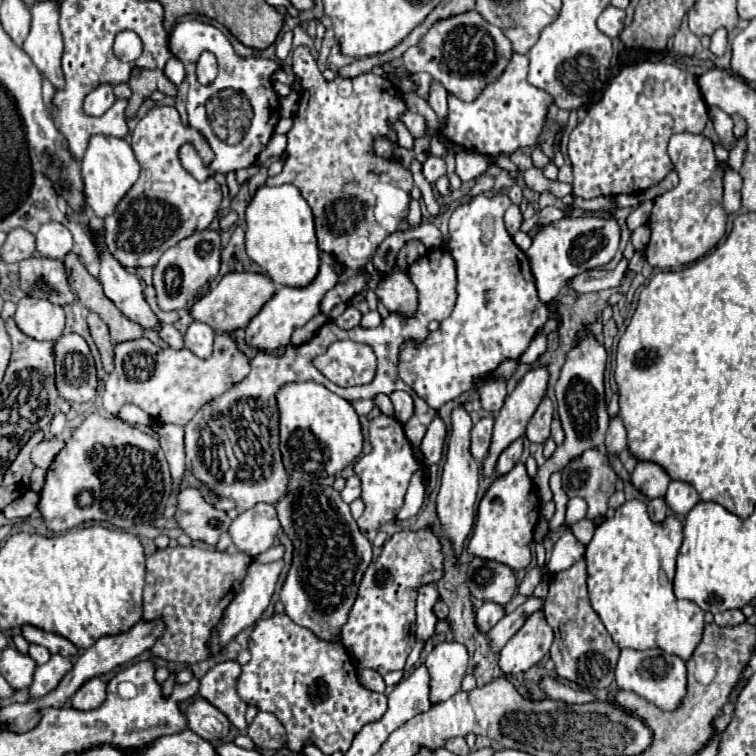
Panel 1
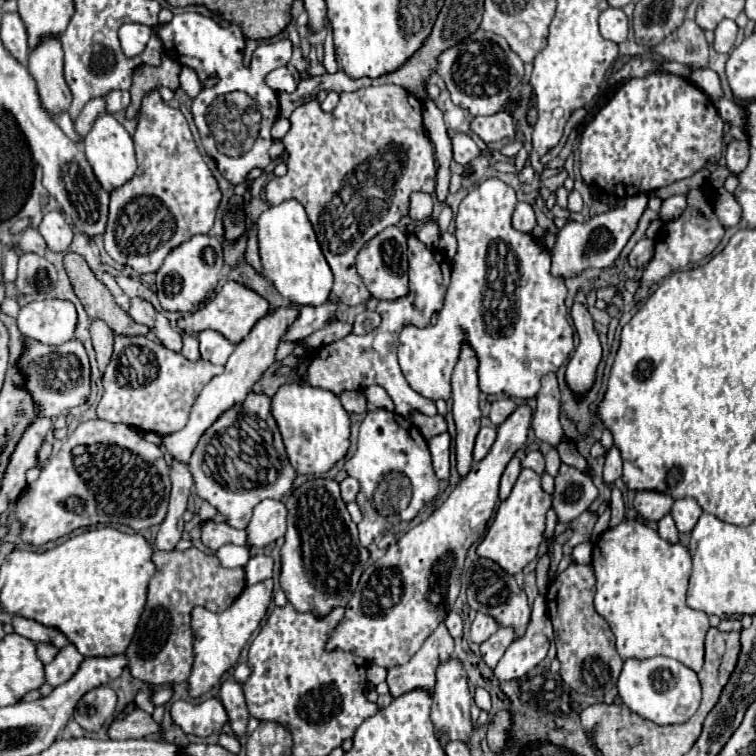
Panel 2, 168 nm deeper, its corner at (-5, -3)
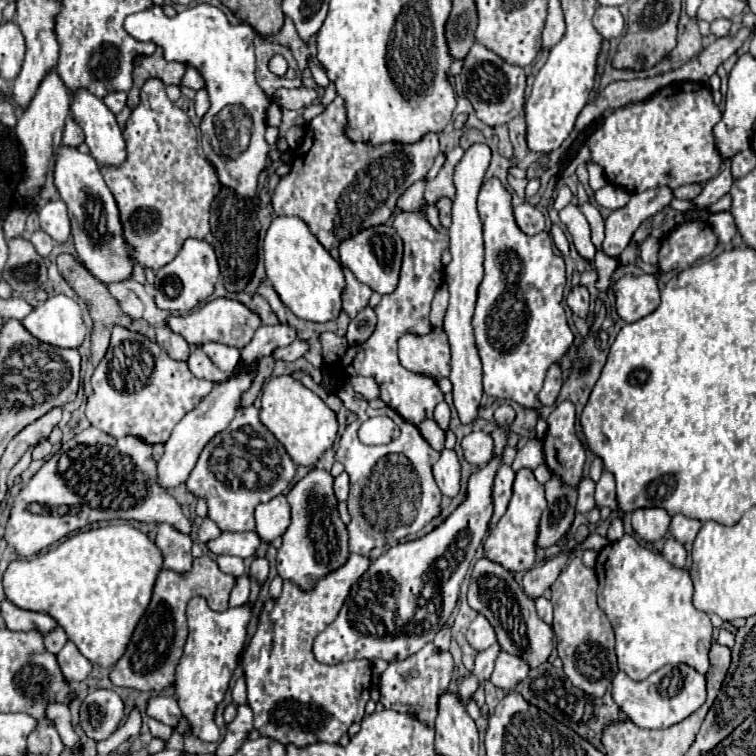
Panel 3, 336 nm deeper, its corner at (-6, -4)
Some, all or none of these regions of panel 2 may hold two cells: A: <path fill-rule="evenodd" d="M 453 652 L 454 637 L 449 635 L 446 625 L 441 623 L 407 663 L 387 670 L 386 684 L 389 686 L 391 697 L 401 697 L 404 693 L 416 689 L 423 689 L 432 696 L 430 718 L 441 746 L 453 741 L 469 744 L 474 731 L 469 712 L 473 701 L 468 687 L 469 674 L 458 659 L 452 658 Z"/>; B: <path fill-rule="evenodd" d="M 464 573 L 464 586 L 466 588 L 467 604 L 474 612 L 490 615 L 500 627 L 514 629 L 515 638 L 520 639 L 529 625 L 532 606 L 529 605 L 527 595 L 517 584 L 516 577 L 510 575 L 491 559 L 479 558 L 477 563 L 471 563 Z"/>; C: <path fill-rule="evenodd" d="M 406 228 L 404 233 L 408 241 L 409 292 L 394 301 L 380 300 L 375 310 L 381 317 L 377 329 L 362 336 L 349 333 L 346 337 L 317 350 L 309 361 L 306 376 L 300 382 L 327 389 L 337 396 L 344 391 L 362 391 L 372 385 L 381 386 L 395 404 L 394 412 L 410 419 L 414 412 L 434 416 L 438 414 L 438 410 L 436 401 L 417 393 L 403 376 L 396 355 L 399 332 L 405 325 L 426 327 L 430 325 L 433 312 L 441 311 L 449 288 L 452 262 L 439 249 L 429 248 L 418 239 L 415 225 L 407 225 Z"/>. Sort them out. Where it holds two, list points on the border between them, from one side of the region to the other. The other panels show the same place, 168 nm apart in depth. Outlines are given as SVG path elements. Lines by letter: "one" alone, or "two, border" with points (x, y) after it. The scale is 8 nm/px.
A: two, border (452, 658), (443, 662), (436, 669), (432, 695)
B: one
C: one

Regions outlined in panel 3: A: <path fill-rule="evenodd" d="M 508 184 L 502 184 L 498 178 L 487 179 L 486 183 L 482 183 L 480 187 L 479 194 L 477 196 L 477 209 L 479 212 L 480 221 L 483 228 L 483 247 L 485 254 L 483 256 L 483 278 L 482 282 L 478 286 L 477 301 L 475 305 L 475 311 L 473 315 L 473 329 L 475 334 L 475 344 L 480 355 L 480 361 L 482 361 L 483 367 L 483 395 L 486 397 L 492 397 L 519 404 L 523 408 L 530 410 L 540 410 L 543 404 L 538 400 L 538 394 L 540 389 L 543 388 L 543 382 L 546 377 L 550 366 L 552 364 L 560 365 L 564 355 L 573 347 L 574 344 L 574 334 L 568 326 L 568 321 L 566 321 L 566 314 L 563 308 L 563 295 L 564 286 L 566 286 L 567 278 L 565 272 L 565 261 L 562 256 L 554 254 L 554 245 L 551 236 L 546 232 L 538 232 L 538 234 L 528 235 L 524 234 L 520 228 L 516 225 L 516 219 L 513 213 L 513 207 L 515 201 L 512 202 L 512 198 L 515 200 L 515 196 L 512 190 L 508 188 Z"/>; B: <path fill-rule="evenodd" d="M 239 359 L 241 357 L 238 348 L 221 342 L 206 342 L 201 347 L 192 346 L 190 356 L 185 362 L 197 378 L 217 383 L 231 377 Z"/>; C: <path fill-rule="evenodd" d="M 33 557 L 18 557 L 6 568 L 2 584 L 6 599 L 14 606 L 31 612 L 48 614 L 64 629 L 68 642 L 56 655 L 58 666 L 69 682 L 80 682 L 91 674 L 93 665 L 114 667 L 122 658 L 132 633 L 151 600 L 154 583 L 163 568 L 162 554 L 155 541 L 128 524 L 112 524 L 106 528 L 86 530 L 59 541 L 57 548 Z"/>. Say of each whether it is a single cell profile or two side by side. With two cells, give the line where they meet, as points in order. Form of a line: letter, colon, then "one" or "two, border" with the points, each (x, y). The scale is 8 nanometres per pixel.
A: one
B: two, border (201, 346), (202, 351), (220, 369), (230, 373)
C: two, border (69, 641), (80, 652), (93, 664)

